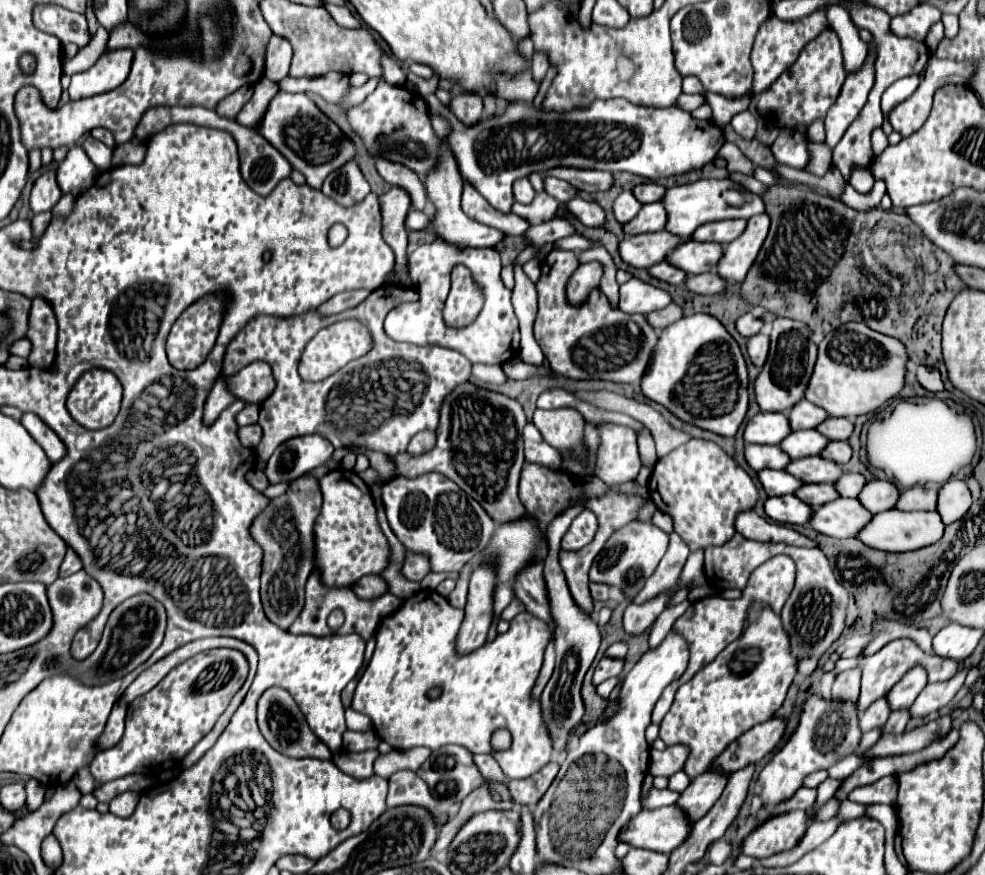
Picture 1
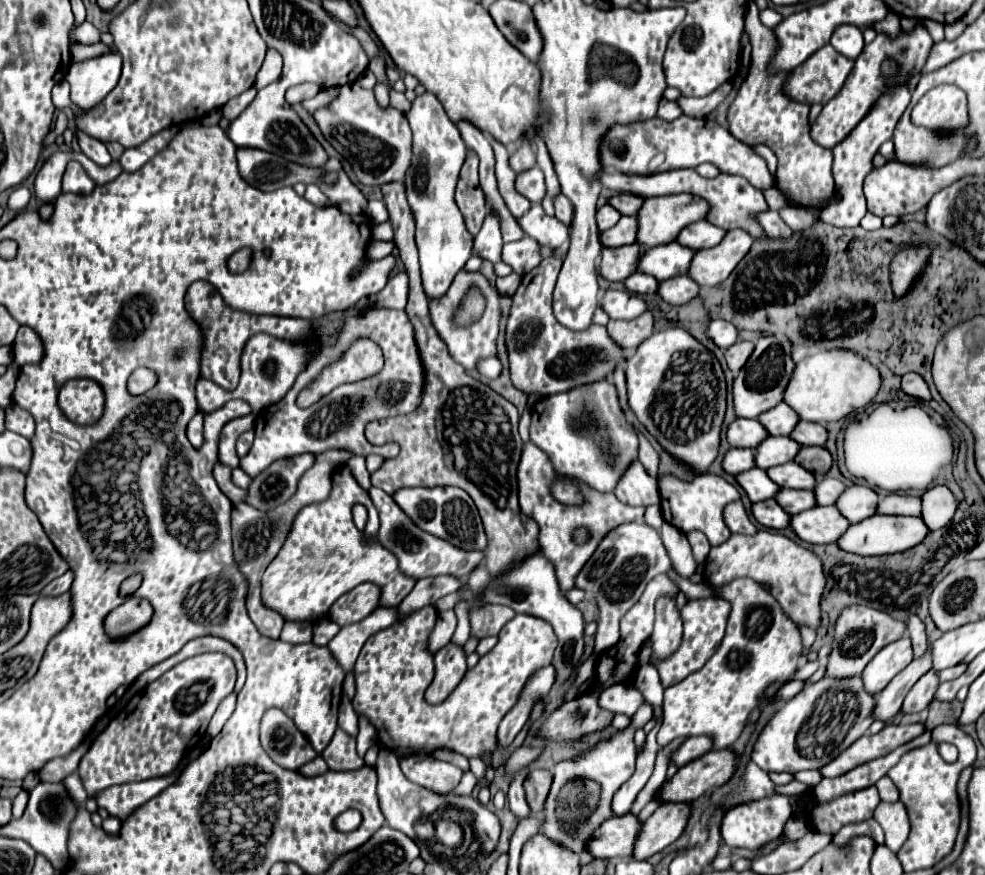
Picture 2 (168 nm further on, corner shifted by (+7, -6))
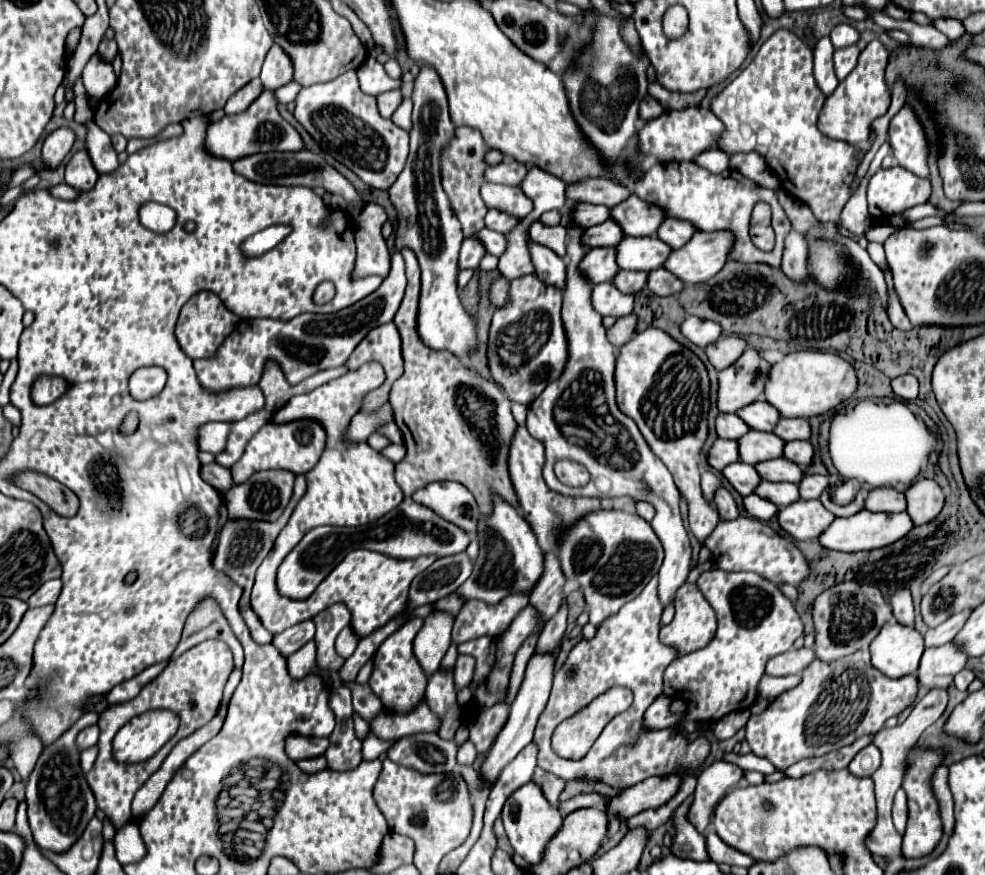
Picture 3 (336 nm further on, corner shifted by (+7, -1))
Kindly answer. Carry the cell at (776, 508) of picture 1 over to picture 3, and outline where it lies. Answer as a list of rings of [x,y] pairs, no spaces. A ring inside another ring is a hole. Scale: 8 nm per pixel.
[[[758,495],[744,497],[744,507],[752,517],[756,517],[760,521],[768,521],[768,519],[774,519],[778,515],[778,507],[774,507],[774,503],[770,503]]]

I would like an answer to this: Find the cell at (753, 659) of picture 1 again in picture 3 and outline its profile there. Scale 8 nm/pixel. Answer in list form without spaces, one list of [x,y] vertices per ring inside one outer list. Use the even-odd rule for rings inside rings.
[[[712,569],[702,571],[696,585],[716,611],[718,631],[704,649],[672,661],[664,671],[664,695],[686,701],[686,711],[676,727],[686,721],[718,721],[724,715],[742,709],[748,701],[748,693],[752,705],[766,663],[772,657],[790,651],[804,629],[794,605],[774,583],[768,583],[760,575]]]

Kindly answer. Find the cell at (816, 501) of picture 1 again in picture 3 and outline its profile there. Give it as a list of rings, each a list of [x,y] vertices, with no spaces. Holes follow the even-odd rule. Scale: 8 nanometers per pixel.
[[[762,481],[754,493],[760,495],[762,499],[772,501],[778,509],[780,507],[788,507],[790,503],[796,503],[800,499],[798,485],[794,485],[794,483],[770,483],[770,481]]]

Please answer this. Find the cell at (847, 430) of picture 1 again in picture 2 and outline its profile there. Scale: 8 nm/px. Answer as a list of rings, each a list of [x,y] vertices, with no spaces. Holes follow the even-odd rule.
[[[798,422],[794,426],[794,432],[790,432],[790,438],[800,446],[824,446],[826,436],[826,428],[816,422]]]

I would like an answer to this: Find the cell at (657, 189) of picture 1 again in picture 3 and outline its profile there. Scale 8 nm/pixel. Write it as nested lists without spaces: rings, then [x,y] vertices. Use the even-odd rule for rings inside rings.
[[[586,179],[580,183],[572,183],[566,189],[566,197],[574,201],[586,201],[586,203],[600,203],[606,207],[616,207],[624,199],[630,197],[630,191],[626,185],[610,181],[610,179]]]

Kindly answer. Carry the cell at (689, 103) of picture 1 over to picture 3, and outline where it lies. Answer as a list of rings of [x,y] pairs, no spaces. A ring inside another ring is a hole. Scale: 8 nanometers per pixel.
[[[646,95],[646,97],[644,97],[644,101],[640,103],[640,115],[642,115],[642,119],[644,119],[644,121],[654,119],[654,117],[662,115],[664,111],[666,111],[666,109],[660,105],[660,101],[658,101],[658,99],[654,99],[652,95]]]

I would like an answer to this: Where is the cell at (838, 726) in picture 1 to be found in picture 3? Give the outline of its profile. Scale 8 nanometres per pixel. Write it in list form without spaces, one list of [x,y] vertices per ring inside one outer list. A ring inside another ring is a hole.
[[[858,651],[832,663],[814,659],[802,683],[778,695],[764,713],[752,715],[746,723],[746,741],[754,755],[766,757],[776,769],[788,769],[806,757],[820,757],[854,743],[858,737],[878,733],[888,717],[912,705],[918,693],[914,675],[890,679],[870,663],[868,651]]]

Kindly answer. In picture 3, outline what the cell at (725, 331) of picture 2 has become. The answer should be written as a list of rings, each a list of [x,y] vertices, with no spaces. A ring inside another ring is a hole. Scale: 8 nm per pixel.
[[[686,317],[686,321],[682,323],[682,335],[686,339],[690,339],[692,343],[696,343],[698,347],[706,347],[710,343],[716,343],[722,335],[722,327],[718,327],[718,323],[714,321],[706,321],[706,319],[698,319],[698,317]]]

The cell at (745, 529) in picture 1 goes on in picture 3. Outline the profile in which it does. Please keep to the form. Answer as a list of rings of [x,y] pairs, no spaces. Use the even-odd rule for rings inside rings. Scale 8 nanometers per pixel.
[[[720,487],[720,489],[716,491],[714,503],[716,503],[716,509],[718,509],[718,513],[720,513],[720,519],[738,519],[738,517],[740,517],[740,509],[738,509],[738,505],[736,505],[736,501],[734,501],[734,497],[730,495],[728,489]]]

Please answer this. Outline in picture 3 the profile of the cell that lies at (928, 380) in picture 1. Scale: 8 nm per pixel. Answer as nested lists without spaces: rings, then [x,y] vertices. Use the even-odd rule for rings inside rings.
[[[900,375],[896,379],[892,379],[892,389],[896,393],[896,397],[904,399],[904,401],[914,401],[918,397],[918,379],[914,375]]]

